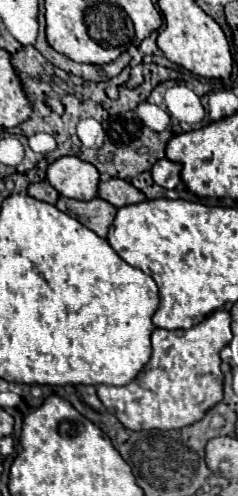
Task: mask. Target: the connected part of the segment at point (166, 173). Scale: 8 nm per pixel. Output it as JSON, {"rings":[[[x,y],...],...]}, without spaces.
{"rings":[[[158,160],[152,166],[152,178],[158,186],[166,190],[174,190],[180,184],[180,164],[174,164],[170,160]]]}

